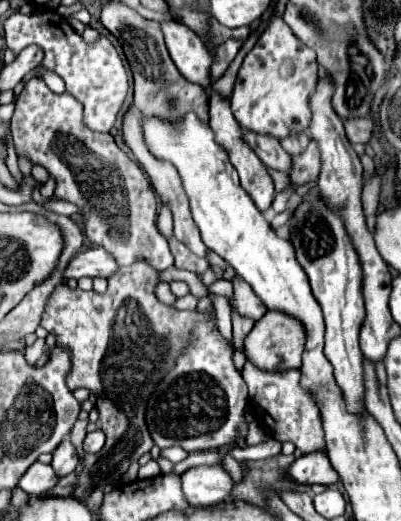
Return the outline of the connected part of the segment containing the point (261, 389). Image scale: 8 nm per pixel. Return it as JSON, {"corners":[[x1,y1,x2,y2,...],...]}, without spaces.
{"corners":[[245,362,243,368,243,380,249,386,249,400,251,406,259,412,265,428,271,432,271,436,279,442,293,442,303,454,311,452,323,452,325,440,323,440,323,428,319,420,319,410,309,396,309,392,303,392,299,388,299,376,297,370,287,372,263,372,255,368,251,362]]}

